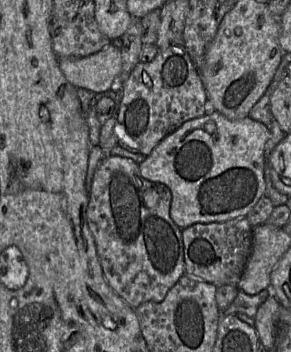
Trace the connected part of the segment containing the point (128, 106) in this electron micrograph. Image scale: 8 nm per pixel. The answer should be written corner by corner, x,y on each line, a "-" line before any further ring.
172,44
166,49
159,49
150,62
137,63
121,84
121,100
116,121
125,130
129,139
126,139
126,143
119,144
124,144
147,156
165,136
184,122
201,117
207,112
209,112
208,99
199,70
182,44

